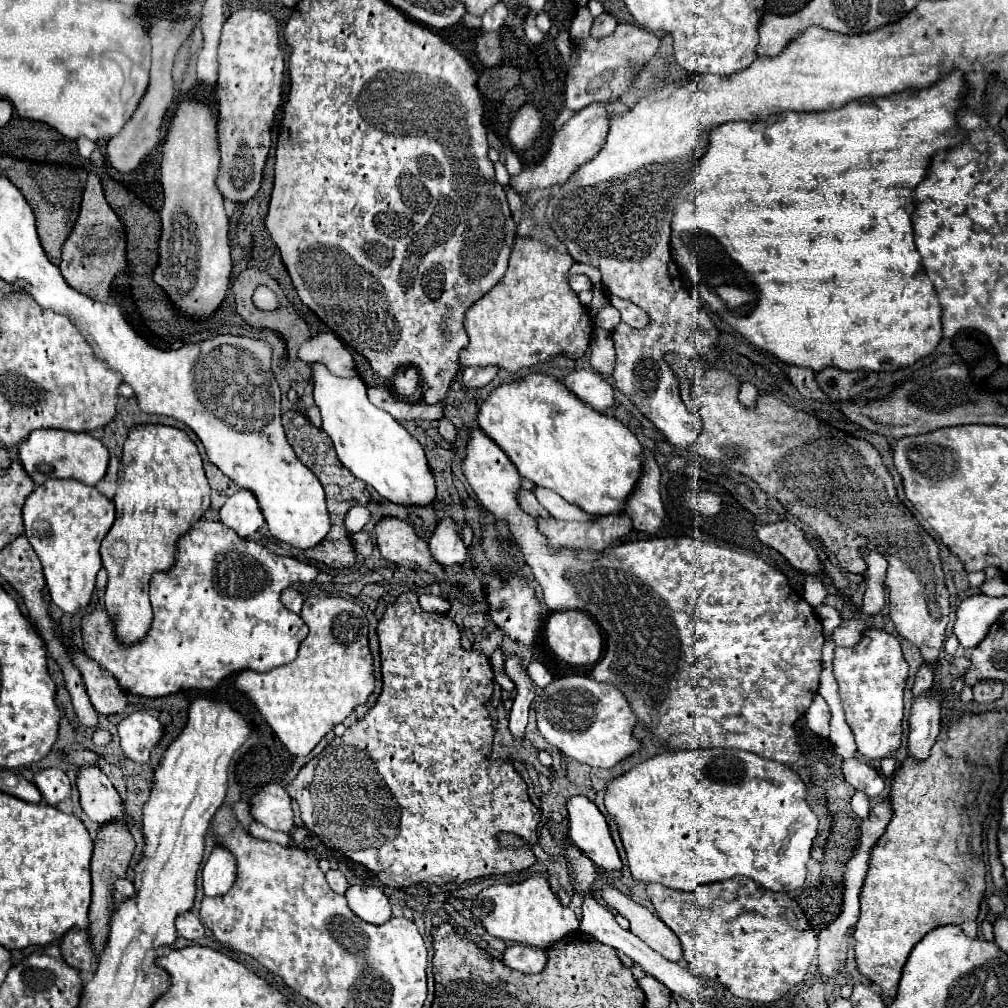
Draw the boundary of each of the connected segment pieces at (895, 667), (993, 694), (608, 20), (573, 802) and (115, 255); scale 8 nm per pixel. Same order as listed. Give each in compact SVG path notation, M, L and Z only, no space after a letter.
M863 630L861 640L851 648L835 648L833 674L839 682L839 694L847 724L855 736L857 752L871 760L891 756L901 746L903 692L907 684L907 662L901 654L899 638L879 630Z
M983 682L983 684L977 684L973 688L973 700L977 704L987 704L987 702L993 702L993 700L1001 698L1001 692L1003 692L1003 684L999 684L999 682Z
M603 12L603 14L595 16L593 26L591 26L591 36L593 36L593 38L603 38L603 36L611 34L611 32L615 30L615 26L617 26L615 16L613 16L613 14Z
M573 796L567 802L569 810L569 838L579 846L599 868L615 872L621 870L621 858L611 840L605 816L585 796Z
M93 172L87 178L87 186L83 192L77 222L75 222L69 238L61 246L59 268L61 268L61 274L71 288L75 288L77 292L91 296L93 300L99 300L99 302L107 302L111 280L115 278L117 272L127 268L125 228L123 228L121 220L117 218L117 214L109 208L105 196L103 196L101 178Z

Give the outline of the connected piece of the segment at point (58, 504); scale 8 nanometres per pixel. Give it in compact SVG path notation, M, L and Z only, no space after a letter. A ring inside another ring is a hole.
M45 480L25 500L22 509L25 536L35 548L51 602L65 614L87 608L95 590L95 576L101 568L99 546L115 520L115 506L97 488L77 480Z

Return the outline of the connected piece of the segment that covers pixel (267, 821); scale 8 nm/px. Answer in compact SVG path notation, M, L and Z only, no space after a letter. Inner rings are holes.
M277 782L265 786L251 798L251 814L257 822L273 830L289 832L293 828L291 798Z

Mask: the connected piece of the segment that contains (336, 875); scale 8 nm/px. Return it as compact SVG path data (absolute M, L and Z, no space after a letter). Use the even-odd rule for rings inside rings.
M329 870L329 872L325 874L325 878L327 878L329 886L331 886L337 894L345 894L345 890L349 888L349 884L347 884L347 880L345 880L345 874L343 874L341 870Z

